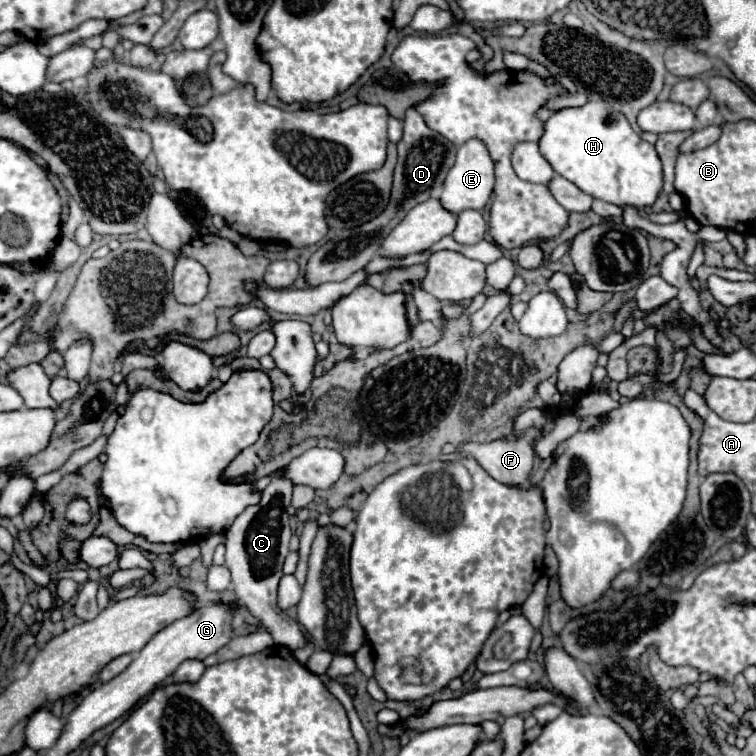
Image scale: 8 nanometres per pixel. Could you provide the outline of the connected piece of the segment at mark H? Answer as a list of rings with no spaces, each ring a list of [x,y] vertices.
[[[587,100],[585,106],[557,110],[543,124],[539,152],[559,176],[589,196],[617,206],[651,206],[663,186],[663,170],[655,146],[641,140],[627,118],[611,110],[603,100]]]

